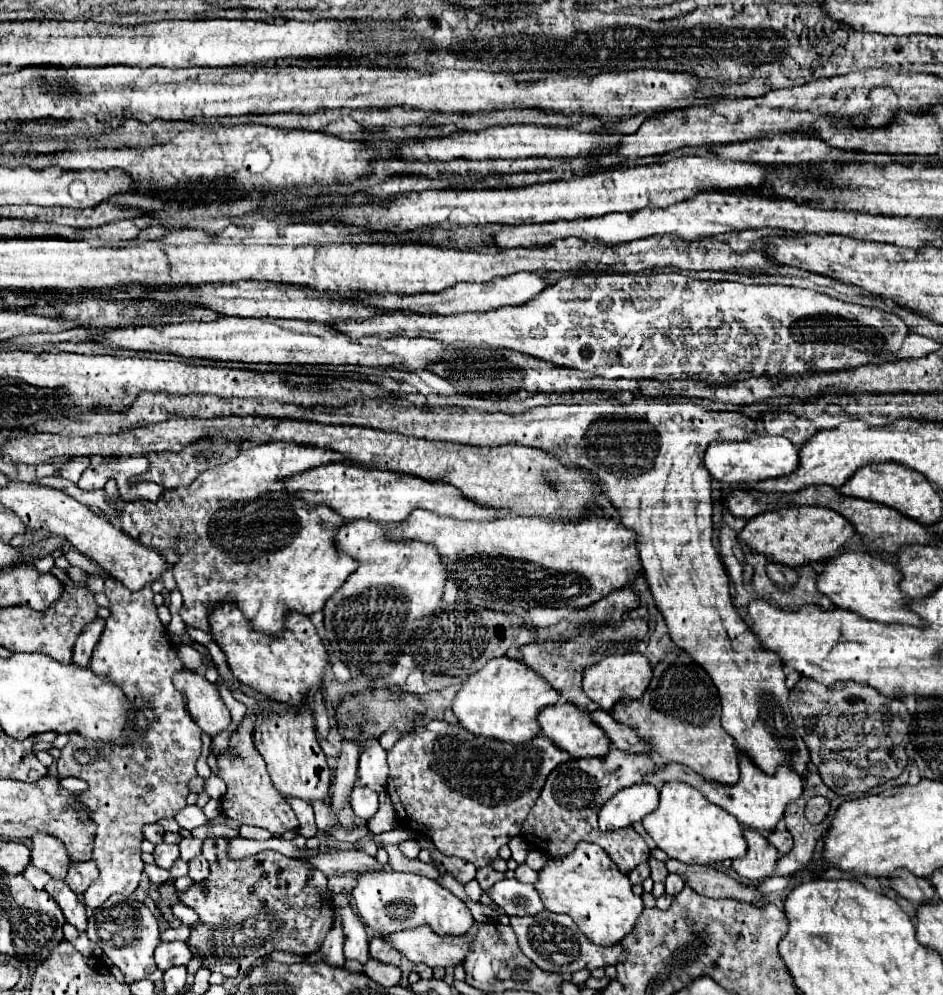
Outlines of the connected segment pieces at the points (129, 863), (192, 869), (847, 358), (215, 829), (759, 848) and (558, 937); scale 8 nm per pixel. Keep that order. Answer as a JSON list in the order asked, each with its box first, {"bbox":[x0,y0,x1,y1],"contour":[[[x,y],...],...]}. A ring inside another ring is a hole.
[{"bbox":[57,578,201,908],"contour":[[[115,578],[105,580],[105,594],[111,600],[111,618],[105,622],[105,630],[101,634],[99,644],[93,650],[91,658],[91,670],[93,674],[101,678],[109,678],[115,686],[119,686],[125,694],[125,698],[131,704],[129,714],[141,714],[145,710],[153,712],[153,720],[145,728],[137,728],[135,722],[127,722],[123,730],[123,738],[129,742],[123,744],[111,744],[111,742],[89,742],[89,738],[81,738],[79,734],[69,734],[69,744],[61,750],[61,756],[57,760],[59,776],[75,776],[79,780],[85,780],[89,788],[85,792],[79,792],[77,808],[85,808],[89,814],[89,820],[93,820],[97,832],[93,838],[93,852],[91,860],[99,868],[97,882],[85,890],[83,898],[89,908],[99,908],[109,896],[123,894],[131,896],[141,880],[145,862],[141,860],[141,842],[143,834],[141,828],[145,824],[155,824],[157,820],[165,816],[173,816],[177,810],[185,806],[187,796],[187,782],[197,776],[195,762],[201,756],[201,728],[193,722],[185,708],[185,700],[181,692],[173,686],[173,676],[183,670],[183,664],[177,656],[175,646],[171,644],[171,638],[167,630],[163,628],[157,606],[153,604],[153,590],[145,586],[143,590],[131,592]],[[75,752],[83,752],[91,758],[89,764],[79,764],[75,760]]]},{"bbox":[189,856,209,882],"contour":[[[197,856],[189,862],[189,878],[193,882],[203,882],[209,876],[209,864],[205,862],[203,856]]]},{"bbox":[335,272,909,384],"contour":[[[581,272],[581,274],[571,274],[567,278],[563,278],[561,282],[547,286],[545,292],[541,292],[537,298],[533,298],[529,304],[523,306],[505,306],[499,310],[491,310],[491,312],[463,312],[463,314],[451,314],[451,316],[439,316],[439,314],[409,314],[409,312],[395,312],[395,314],[381,314],[369,320],[361,320],[361,322],[339,322],[335,324],[337,330],[349,334],[351,338],[359,338],[365,334],[377,334],[383,338],[391,338],[391,336],[423,336],[423,338],[435,338],[441,342],[467,342],[471,346],[493,346],[493,348],[511,348],[523,354],[531,354],[535,358],[547,360],[555,366],[569,366],[569,368],[577,368],[581,372],[587,372],[591,376],[603,376],[603,378],[651,378],[651,380],[659,380],[659,382],[673,382],[673,380],[699,380],[699,382],[707,382],[707,384],[729,384],[729,382],[737,382],[737,380],[745,380],[755,376],[757,368],[763,366],[765,374],[769,374],[767,364],[771,364],[771,374],[775,374],[773,370],[781,372],[781,378],[789,378],[789,376],[813,376],[813,374],[827,374],[827,372],[841,372],[841,370],[851,370],[857,366],[865,366],[865,364],[885,364],[891,362],[897,352],[901,350],[901,344],[905,340],[905,336],[909,334],[909,328],[905,328],[905,322],[895,316],[893,312],[883,312],[877,308],[867,308],[867,306],[859,306],[859,304],[847,304],[843,300],[813,292],[813,290],[803,290],[803,288],[793,288],[793,286],[745,286],[739,282],[727,282],[727,280],[695,280],[689,276],[683,276],[679,272],[641,272],[641,274],[611,274],[611,272]],[[717,362],[737,362],[739,366],[751,364],[753,370],[745,372],[719,372],[715,374],[715,370],[707,370],[701,374],[687,374],[687,368],[693,366],[707,366],[707,364],[717,364]]]},{"bbox":[193,820,239,840],"contour":[[[209,820],[207,824],[203,824],[201,828],[195,828],[193,830],[193,836],[199,838],[199,840],[205,840],[205,838],[215,838],[215,836],[223,836],[223,838],[229,838],[229,836],[239,836],[237,830],[225,826],[225,824],[215,824],[213,820]]]},{"bbox":[733,830,779,882],"contour":[[[745,830],[743,836],[747,840],[749,848],[743,858],[733,860],[735,872],[751,882],[757,882],[761,878],[769,878],[777,866],[779,852],[757,830]]]},{"bbox":[511,910,621,978],"contour":[[[543,910],[537,916],[511,916],[511,928],[517,934],[519,948],[523,954],[533,960],[541,970],[545,972],[557,972],[565,978],[569,978],[577,970],[595,970],[605,968],[611,964],[617,964],[621,960],[621,944],[617,946],[597,946],[589,942],[577,928],[577,924],[565,916],[565,914],[553,914],[549,910]]]}]

